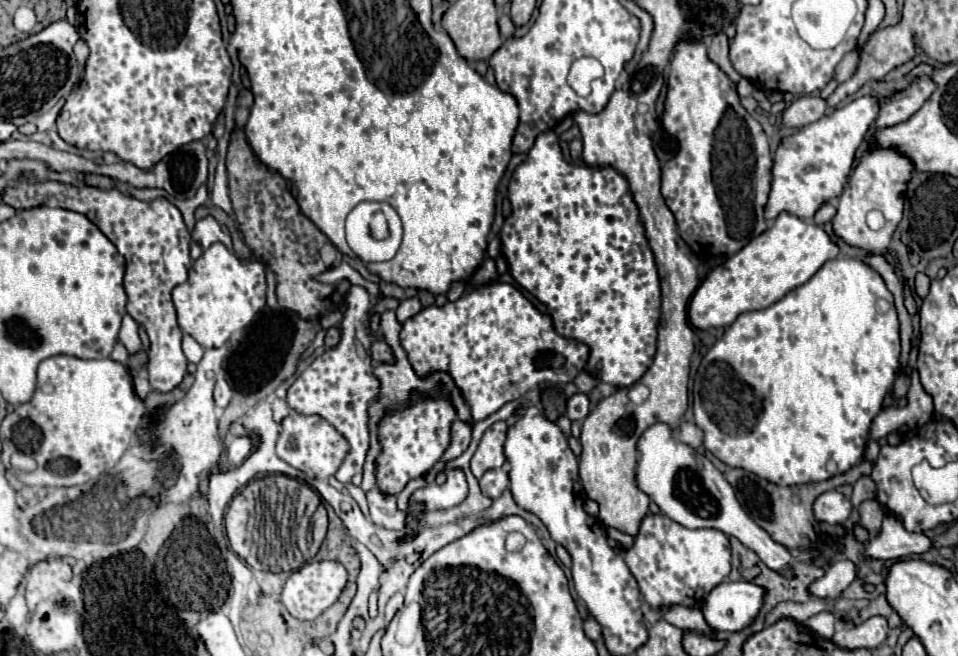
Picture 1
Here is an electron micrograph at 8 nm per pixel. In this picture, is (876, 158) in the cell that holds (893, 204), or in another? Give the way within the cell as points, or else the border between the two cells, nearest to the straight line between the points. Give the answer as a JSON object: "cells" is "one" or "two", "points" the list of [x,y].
{"cells":"one","points":[[888,189]]}

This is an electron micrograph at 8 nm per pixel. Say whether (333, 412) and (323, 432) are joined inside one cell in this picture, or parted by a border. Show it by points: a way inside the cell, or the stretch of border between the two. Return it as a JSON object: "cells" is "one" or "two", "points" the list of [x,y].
{"cells":"two","points":[[292,412],[321,416],[347,439],[350,451],[335,475]]}

